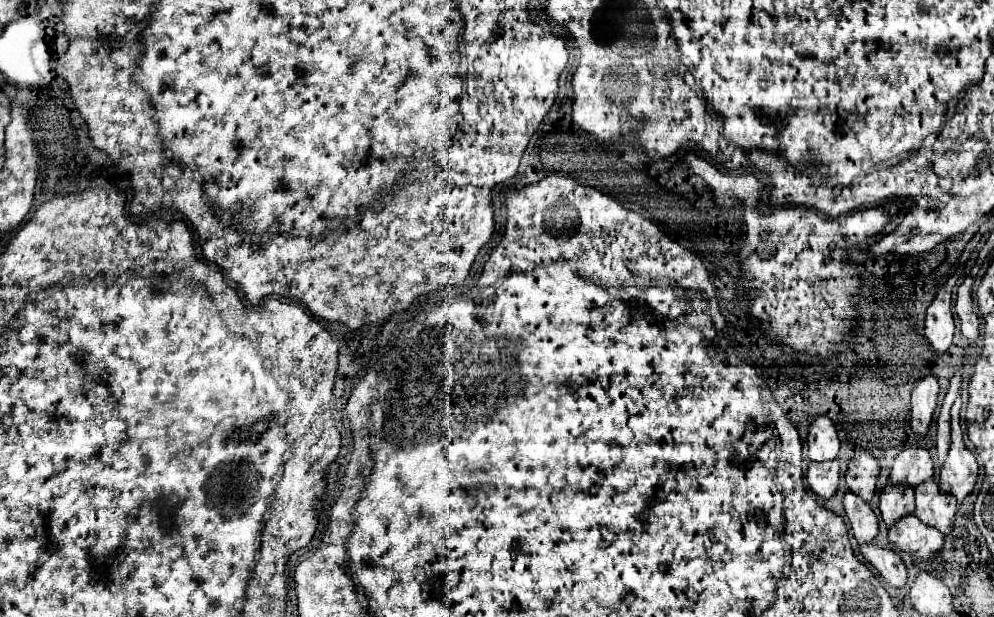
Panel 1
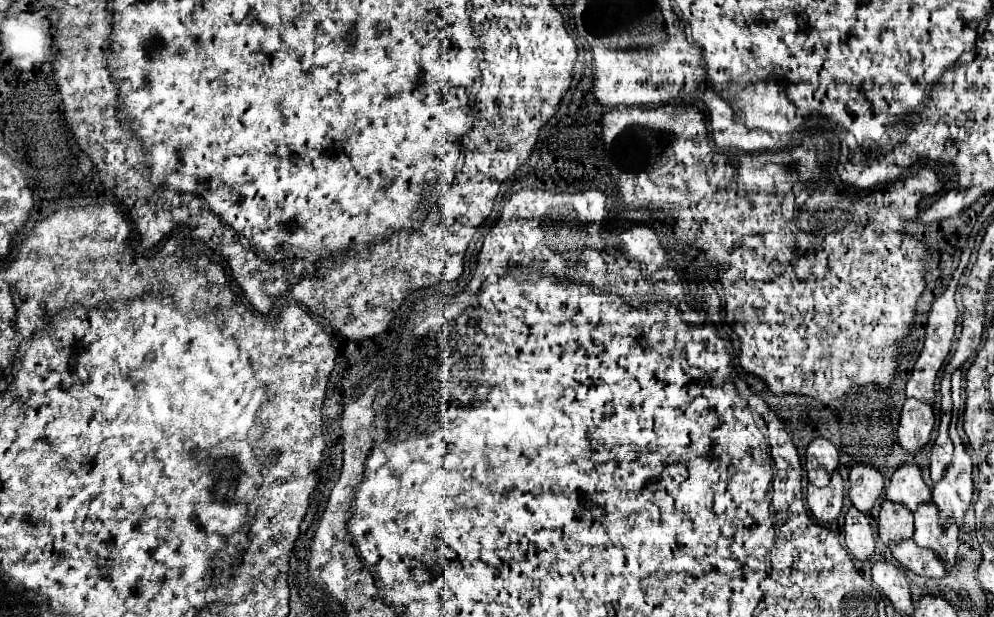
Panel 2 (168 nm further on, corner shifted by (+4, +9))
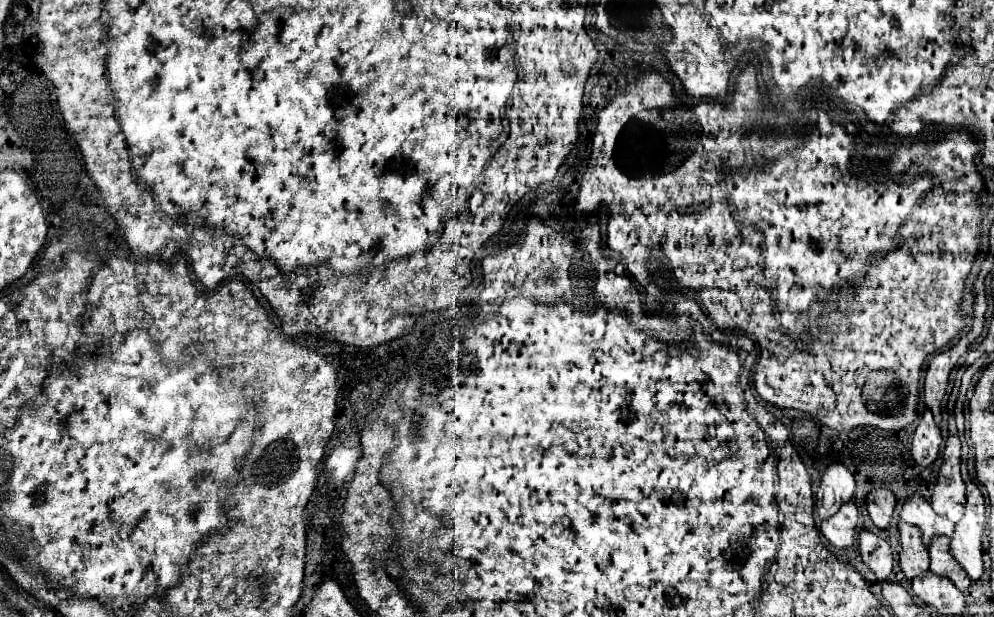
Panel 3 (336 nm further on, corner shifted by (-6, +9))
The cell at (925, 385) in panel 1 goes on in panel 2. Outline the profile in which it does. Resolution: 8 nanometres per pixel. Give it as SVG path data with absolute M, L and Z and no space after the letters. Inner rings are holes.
M908 398L900 414L900 426L898 426L900 446L906 452L916 454L930 440L932 428L934 428L932 406L926 406L924 402Z

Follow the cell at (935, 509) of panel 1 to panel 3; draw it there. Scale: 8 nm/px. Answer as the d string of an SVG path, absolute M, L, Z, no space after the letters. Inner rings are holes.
M932 538L932 546L928 546L928 552L930 552L930 570L948 576L960 592L966 592L970 586L970 578L960 570L960 566L956 566L956 560L950 554L950 540Z

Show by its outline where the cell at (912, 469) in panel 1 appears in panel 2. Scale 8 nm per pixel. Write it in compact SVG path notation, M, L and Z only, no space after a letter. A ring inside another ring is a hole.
M906 464L896 470L886 488L886 500L902 504L910 512L916 512L918 506L932 502L930 488L922 480L922 472L914 464Z

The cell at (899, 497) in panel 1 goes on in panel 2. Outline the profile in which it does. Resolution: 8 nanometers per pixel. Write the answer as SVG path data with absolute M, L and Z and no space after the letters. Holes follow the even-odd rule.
M884 500L878 516L878 536L882 544L890 546L894 542L908 540L912 538L912 534L914 534L912 514L904 506L896 506Z

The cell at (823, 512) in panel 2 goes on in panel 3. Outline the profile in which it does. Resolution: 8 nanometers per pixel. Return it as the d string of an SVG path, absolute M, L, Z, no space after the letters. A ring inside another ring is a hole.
M852 500L844 502L844 506L840 506L840 512L828 518L828 522L822 522L820 530L834 548L848 548L852 546L856 526L858 526L858 508L856 502Z

